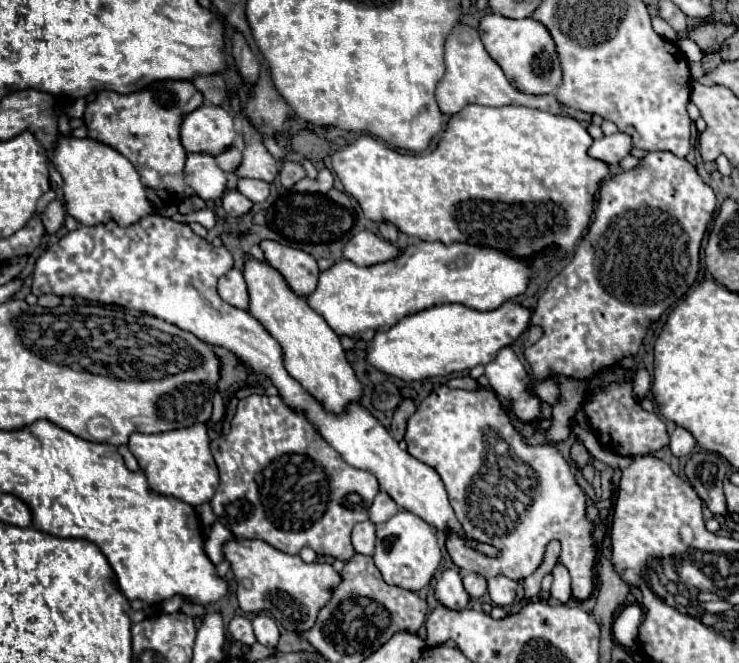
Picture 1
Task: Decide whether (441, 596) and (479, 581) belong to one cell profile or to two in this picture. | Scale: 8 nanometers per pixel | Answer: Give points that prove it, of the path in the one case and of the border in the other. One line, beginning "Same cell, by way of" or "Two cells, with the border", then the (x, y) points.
Two cells, with the border (464, 574), (464, 576), (462, 577), (463, 586), (464, 589), (468, 592), (468, 595), (470, 595), (470, 597), (472, 598), (472, 601)

